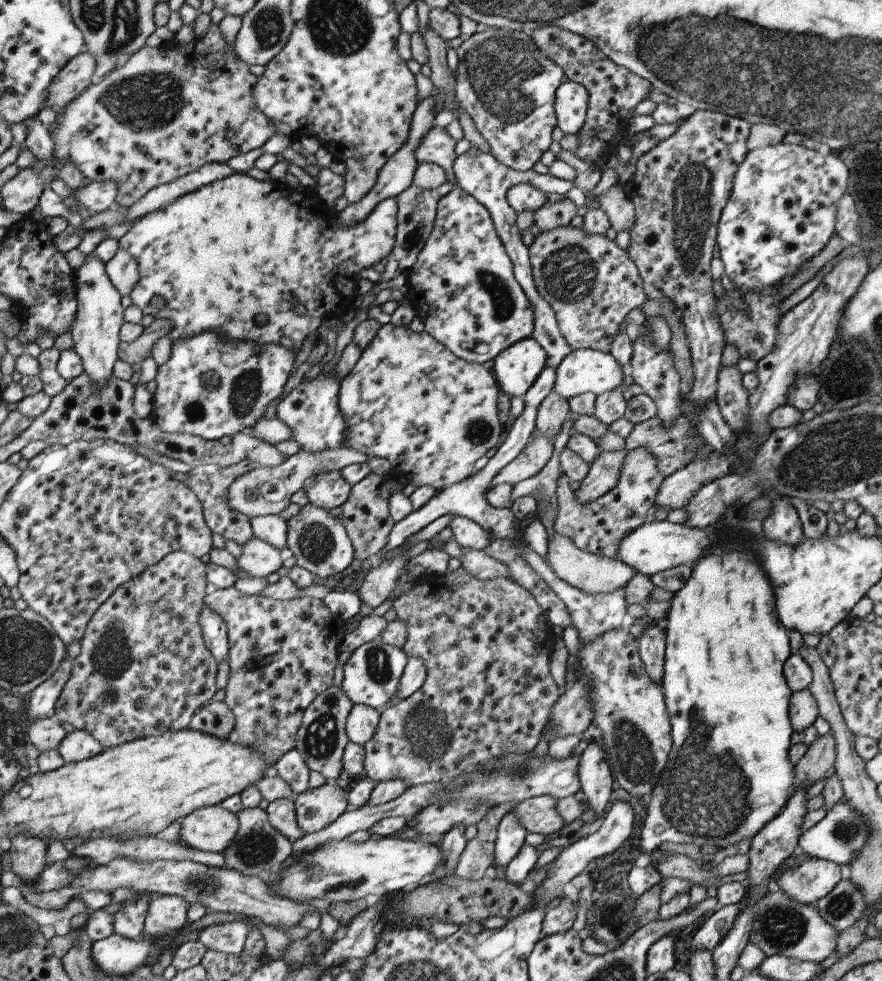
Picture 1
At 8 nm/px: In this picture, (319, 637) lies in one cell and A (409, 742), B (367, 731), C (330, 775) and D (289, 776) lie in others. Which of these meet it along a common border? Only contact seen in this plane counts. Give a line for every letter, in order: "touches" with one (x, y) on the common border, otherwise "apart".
A: apart
B: apart
C: touches (304, 714)
D: touches (283, 754)

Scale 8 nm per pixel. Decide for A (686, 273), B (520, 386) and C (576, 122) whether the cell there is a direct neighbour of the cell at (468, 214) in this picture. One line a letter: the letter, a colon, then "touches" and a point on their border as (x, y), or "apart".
A: apart
B: touches (511, 345)
C: apart

